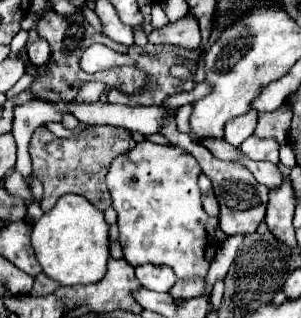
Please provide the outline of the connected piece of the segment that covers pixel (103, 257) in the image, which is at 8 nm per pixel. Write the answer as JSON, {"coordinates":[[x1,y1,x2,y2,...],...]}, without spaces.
{"coordinates":[[66,194,34,224,32,246,44,274,62,286,98,282,106,274,106,264,110,258,108,224,104,220,104,212,94,208,78,194]]}

